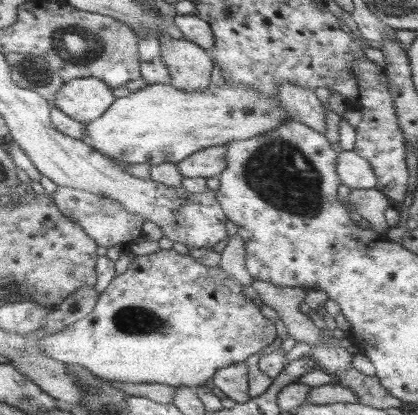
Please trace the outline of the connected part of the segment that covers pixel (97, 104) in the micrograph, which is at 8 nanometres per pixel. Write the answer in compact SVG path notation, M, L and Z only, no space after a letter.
M98 77L68 79L52 106L78 122L94 122L114 103L112 90Z

